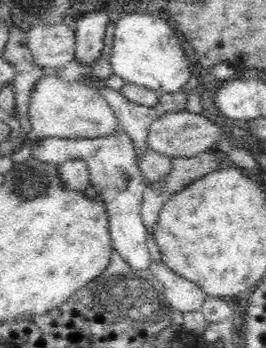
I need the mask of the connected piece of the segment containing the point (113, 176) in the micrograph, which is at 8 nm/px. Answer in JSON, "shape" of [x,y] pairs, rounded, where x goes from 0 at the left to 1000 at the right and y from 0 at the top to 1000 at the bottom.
{"shape":[[[462,368],[440,371],[425,391],[353,399],[233,399],[169,394],[143,402],[109,454],[143,454],[192,471],[226,474],[267,454],[331,460],[342,503],[338,532],[376,555],[372,569],[395,578],[410,612],[410,664],[432,721],[496,776],[564,776],[568,730],[553,713],[553,661],[530,624],[538,552],[549,540],[541,506],[508,454],[500,411]]]}

